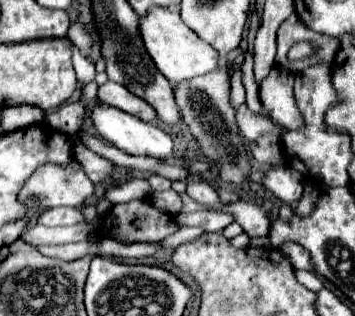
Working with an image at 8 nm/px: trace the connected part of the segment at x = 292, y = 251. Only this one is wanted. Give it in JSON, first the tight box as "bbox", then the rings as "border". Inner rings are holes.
{"bbox":[277,242,314,271],"border":[[[286,242],[277,249],[287,256],[294,268],[314,271],[314,269],[312,269],[310,255],[301,245],[293,242]]]}

